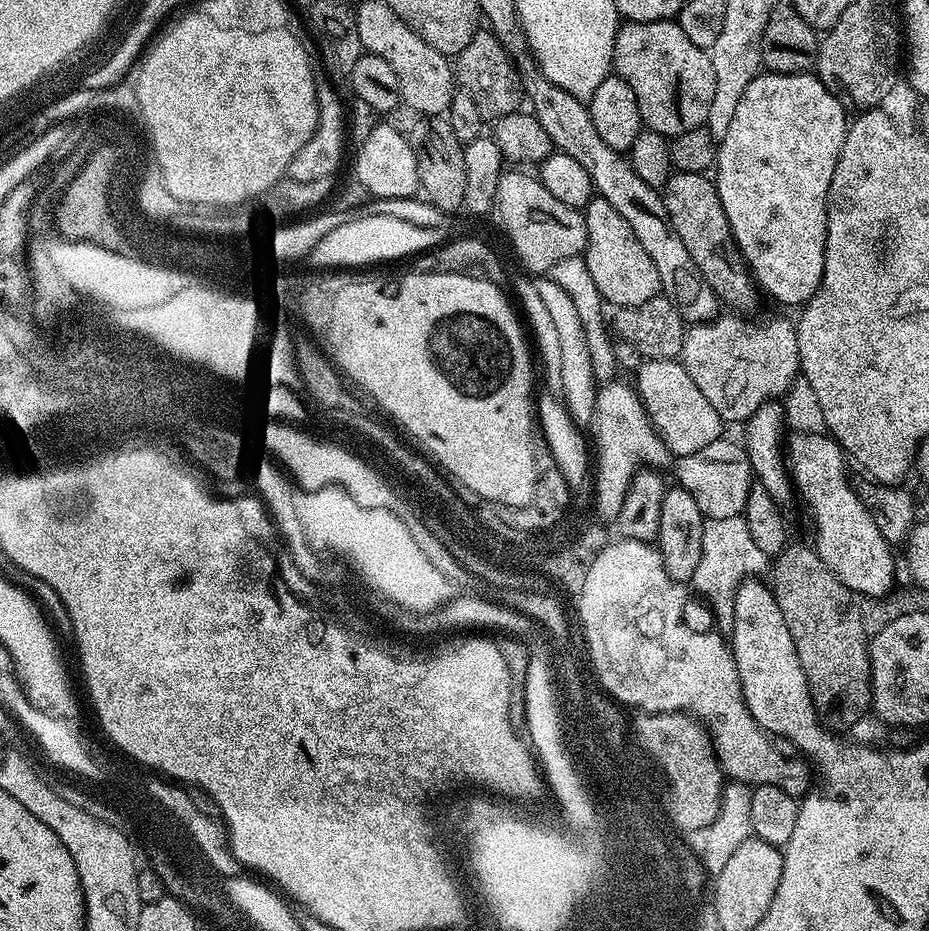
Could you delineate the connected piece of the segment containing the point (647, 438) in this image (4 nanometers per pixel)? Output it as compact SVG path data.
M620 383L605 384L597 391L590 425L590 444L594 449L594 484L596 480L597 490L595 511L605 521L615 521L622 510L620 499L627 494L630 482L642 466L660 470L670 460L668 448L656 433L656 427L652 425L640 400L640 393L631 383Z

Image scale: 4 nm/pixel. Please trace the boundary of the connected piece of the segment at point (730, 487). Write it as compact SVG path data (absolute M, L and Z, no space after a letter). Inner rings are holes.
M721 438L710 442L710 446L702 446L702 450L694 454L679 457L675 463L675 483L690 494L694 494L694 502L698 502L705 517L734 518L745 511L754 477L743 443L736 441L735 444L732 440Z

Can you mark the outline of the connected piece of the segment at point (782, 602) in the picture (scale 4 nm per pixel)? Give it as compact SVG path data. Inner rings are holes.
M789 543L774 562L776 565L773 563L770 568L770 587L776 596L778 610L782 610L782 618L786 618L790 638L794 638L794 650L798 650L798 662L802 662L802 674L806 674L816 715L829 729L852 728L864 715L869 715L872 706L872 675L868 657L870 636L867 631L864 633L864 616L856 605L857 597L845 584L838 582L815 547Z

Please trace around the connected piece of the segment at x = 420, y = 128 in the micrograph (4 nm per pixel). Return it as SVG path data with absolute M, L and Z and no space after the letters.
M443 115L416 118L406 135L418 162L420 192L444 214L461 211L466 198L466 158L464 145L454 134L451 122Z

